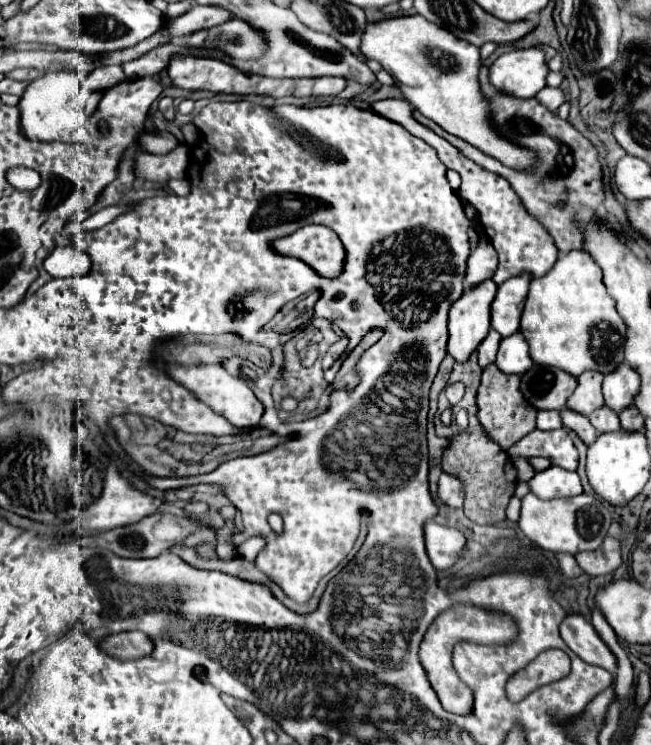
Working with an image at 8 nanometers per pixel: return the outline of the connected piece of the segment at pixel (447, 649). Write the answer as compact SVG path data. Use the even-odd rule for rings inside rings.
M457 604L449 610L445 610L441 616L437 616L437 620L425 632L419 656L421 656L423 668L429 676L429 682L433 684L433 690L437 692L437 696L447 712L461 714L461 716L469 716L473 712L473 690L459 680L452 665L451 648L453 648L453 644L459 640L471 640L471 642L479 642L479 644L507 644L509 640L513 640L515 634L517 634L517 626L513 624L513 620L509 620L509 616L499 614L499 612L489 612L489 610L477 608L477 606Z

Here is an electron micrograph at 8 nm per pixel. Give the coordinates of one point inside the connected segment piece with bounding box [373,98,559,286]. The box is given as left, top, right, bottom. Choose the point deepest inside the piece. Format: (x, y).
(522, 243)

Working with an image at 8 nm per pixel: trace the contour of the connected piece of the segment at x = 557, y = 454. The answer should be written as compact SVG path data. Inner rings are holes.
M565 428L557 430L535 430L527 434L521 442L513 446L513 452L509 452L511 458L515 456L543 456L549 458L551 464L561 466L565 470L577 470L579 464L579 452Z

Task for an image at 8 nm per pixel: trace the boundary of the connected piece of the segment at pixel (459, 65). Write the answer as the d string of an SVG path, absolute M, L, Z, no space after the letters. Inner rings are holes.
M401 16L367 24L361 36L361 54L377 60L385 72L389 72L403 92L403 96L425 118L439 124L451 136L457 136L483 154L499 160L513 170L533 170L539 164L535 150L525 148L507 138L495 124L489 100L479 86L479 48L457 40L451 32L427 22L423 16Z

